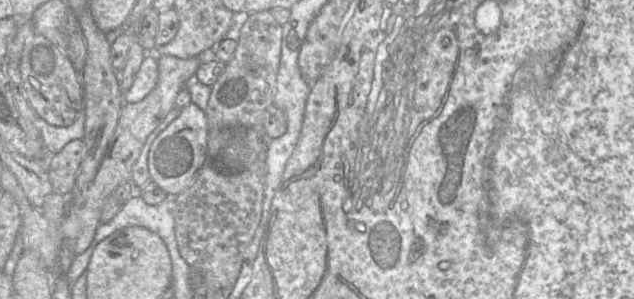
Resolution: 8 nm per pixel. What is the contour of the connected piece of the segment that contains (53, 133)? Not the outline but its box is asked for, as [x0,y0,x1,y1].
[33,109,85,155]

